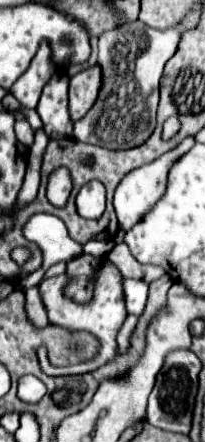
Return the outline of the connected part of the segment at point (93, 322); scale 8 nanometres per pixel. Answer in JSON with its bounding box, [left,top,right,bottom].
[39,259,127,377]

